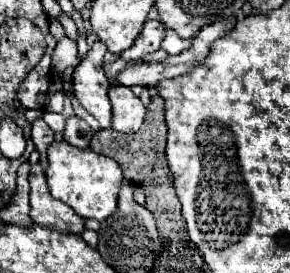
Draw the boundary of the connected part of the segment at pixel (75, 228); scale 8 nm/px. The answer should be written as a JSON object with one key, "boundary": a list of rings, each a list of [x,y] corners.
{"boundary":[[[32,165],[30,171],[30,217],[36,225],[60,231],[60,233],[72,233],[72,235],[82,235],[86,229],[84,219],[72,207],[64,205],[62,201],[54,199],[48,189],[46,175],[40,165]]]}

